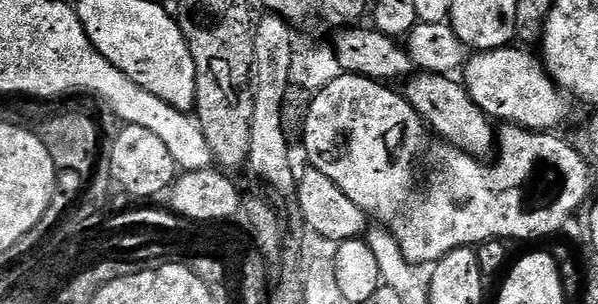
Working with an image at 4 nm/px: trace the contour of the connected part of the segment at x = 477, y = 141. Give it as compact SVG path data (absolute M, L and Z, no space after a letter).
M416 72L403 83L403 86L403 96L414 108L414 112L430 127L431 133L433 130L434 133L441 134L448 141L445 143L449 147L479 160L487 159L489 157L487 154L491 150L493 153L498 142L493 123L488 115L478 108L478 104L474 104L466 87L455 77L446 74Z

